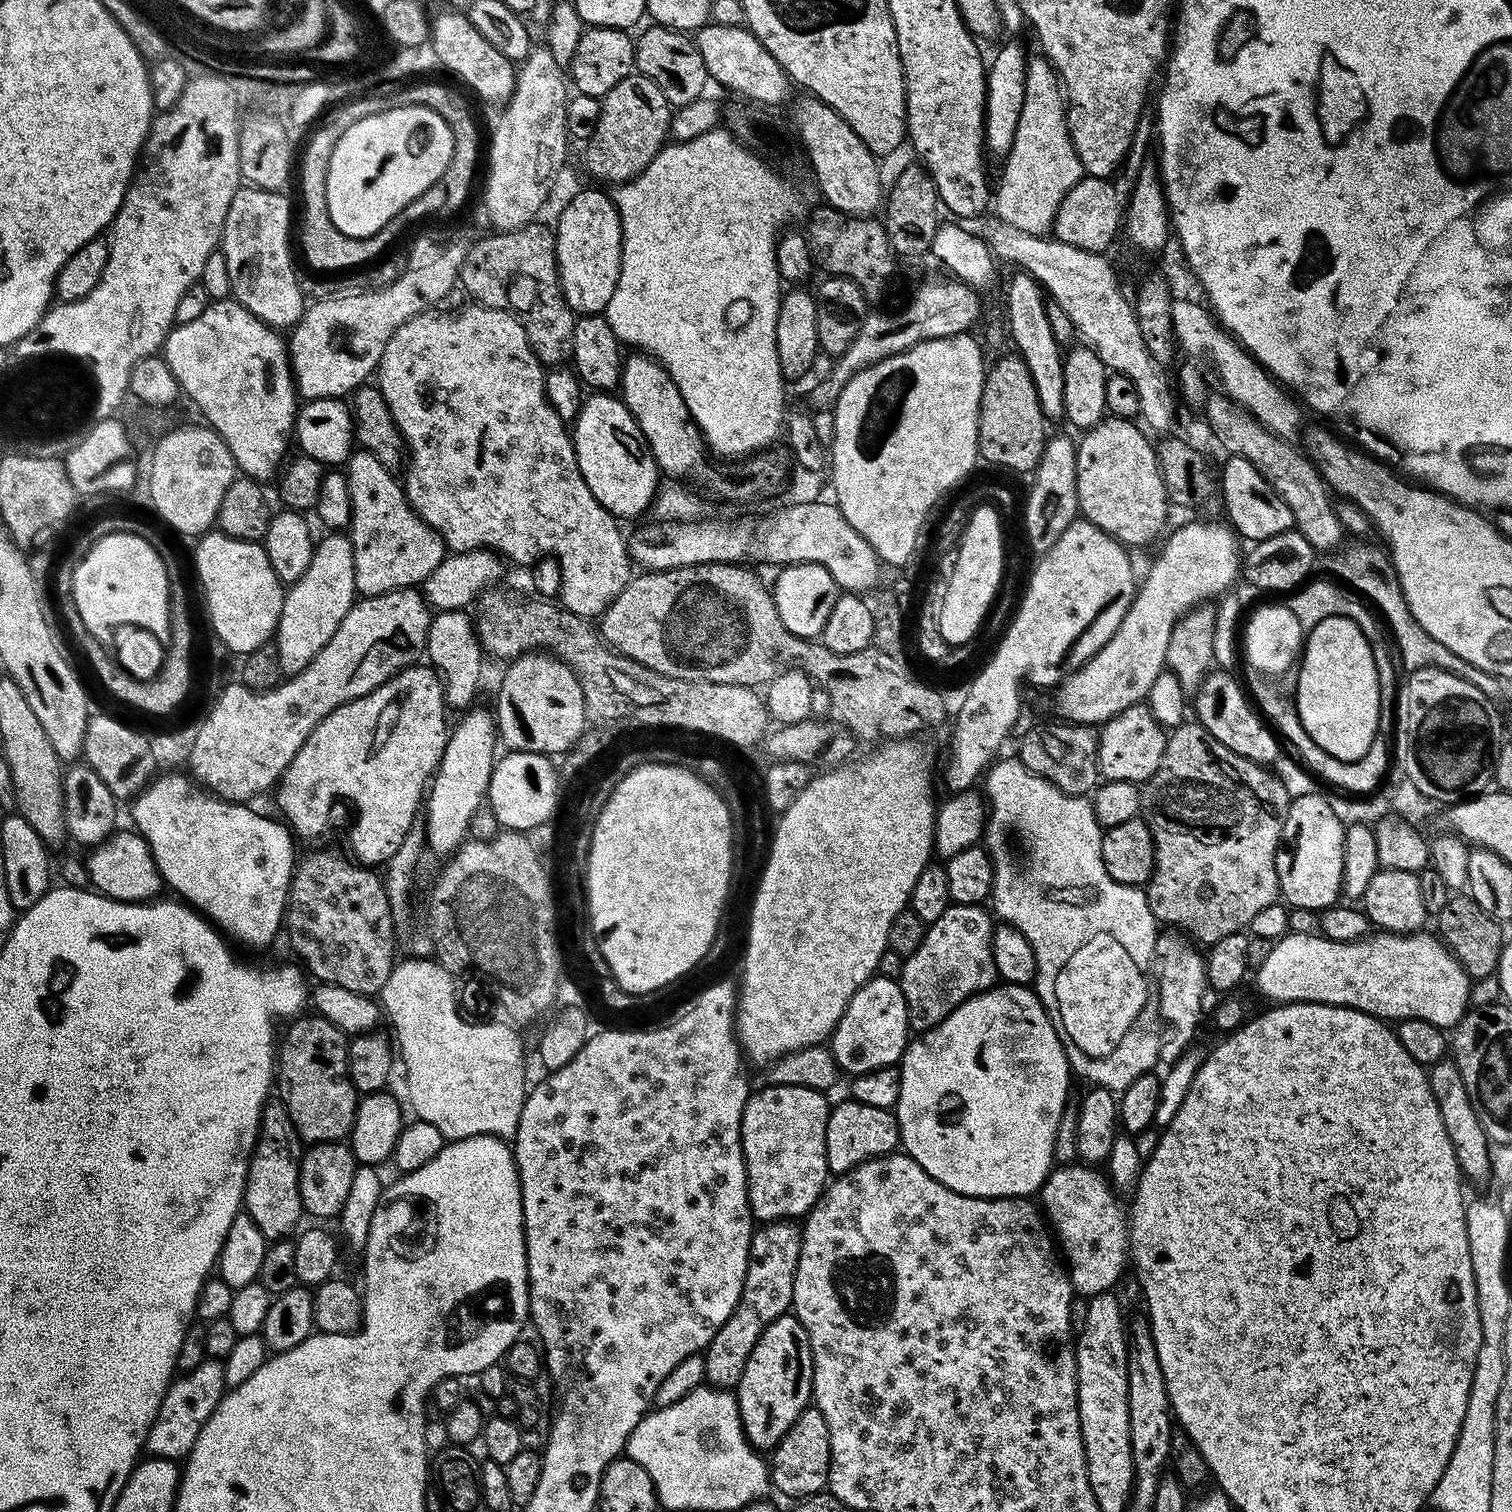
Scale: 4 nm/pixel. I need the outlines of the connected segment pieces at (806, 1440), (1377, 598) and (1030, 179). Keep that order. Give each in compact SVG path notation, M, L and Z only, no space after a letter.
M808 1406L770 1452L771 1487L789 1496L792 1502L819 1496L827 1489L831 1465L830 1426L826 1426L826 1418L816 1407Z
M1354 542L1350 545L1347 543L1344 547L1333 551L1328 557L1329 568L1338 576L1345 585L1348 585L1351 589L1354 589L1357 593L1362 592L1366 597L1370 598L1384 614L1396 640L1396 644L1400 650L1400 656L1398 652L1398 658L1400 658L1401 667L1405 671L1416 671L1422 668L1436 667L1442 669L1444 672L1452 673L1458 678L1462 678L1464 681L1470 682L1472 685L1477 686L1478 690L1482 690L1482 694L1486 694L1486 698L1490 698L1492 701L1499 701L1499 696L1503 694L1505 685L1502 683L1501 677L1492 676L1489 672L1478 669L1472 662L1466 662L1464 658L1459 658L1458 654L1454 654L1452 650L1446 649L1437 639L1431 638L1428 634L1422 630L1421 626L1415 619L1412 618L1412 612L1408 608L1408 604L1405 602L1404 592L1400 588L1399 580L1395 579L1394 569L1391 565L1389 555L1383 551L1366 542Z
M1041 53L1027 55L1024 100L1012 146L1003 162L999 186L992 198L995 217L1030 235L1045 235L1065 193L1082 179L1084 171L1068 134L1066 102L1059 77Z

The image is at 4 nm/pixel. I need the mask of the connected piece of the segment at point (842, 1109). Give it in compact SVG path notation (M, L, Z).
M845 1098L841 1104L833 1103L826 1122L826 1162L829 1173L843 1174L851 1168L857 1168L862 1162L872 1160L876 1156L887 1156L901 1147L900 1127L896 1121L895 1111L878 1106L862 1106L862 1102Z

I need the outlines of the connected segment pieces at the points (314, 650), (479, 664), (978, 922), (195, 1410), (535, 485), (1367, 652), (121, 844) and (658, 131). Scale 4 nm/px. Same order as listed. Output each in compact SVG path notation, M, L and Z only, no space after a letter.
M324 534L315 541L310 558L310 566L306 566L306 574L298 578L284 593L282 602L282 614L278 618L278 626L274 637L280 659L280 671L284 674L295 674L316 657L318 653L334 638L334 630L346 618L346 614L352 609L352 605L358 599L356 583L354 582L354 550L352 541L344 534Z
M464 610L437 611L433 615L431 626L428 627L426 656L444 685L444 703L449 709L468 710L477 703L476 691L480 688L480 671L483 670L486 659L477 625L473 617L471 620L467 614Z
M952 904L938 922L927 925L918 950L906 957L898 983L906 998L908 1026L913 1033L929 1032L959 1004L997 983L992 953L994 920L984 910L975 904Z
M205 1360L195 1371L173 1379L148 1431L145 1451L155 1459L177 1462L185 1459L197 1440L201 1426L220 1404L226 1389L224 1365L218 1360Z
M473 303L471 307L462 309L457 316L435 316L437 313L432 310L422 312L419 316L411 316L406 324L394 330L392 337L386 342L380 359L378 377L380 376L381 393L376 388L368 388L369 386L361 386L351 393L350 411L354 421L355 443L363 451L374 454L374 458L378 458L382 466L386 466L389 470L396 470L400 464L400 432L404 435L404 440L412 451L412 465L408 468L408 484L406 480L408 503L444 539L444 547L449 553L485 548L493 550L505 561L513 560L516 564L529 563L528 565L542 556L553 555L559 560L562 570L560 588L568 588L568 592L559 594L563 607L585 618L603 617L604 611L614 602L614 598L618 598L618 594L622 594L622 590L634 575L634 561L628 555L625 533L620 533L620 528L616 525L619 523L600 505L598 498L590 494L590 486L586 486L586 478L582 478L582 470L578 470L578 458L569 429L566 427L566 422L548 404L544 393L546 368L534 354L526 338L526 330L522 330L522 326L509 312L486 308L478 303Z
M1325 616L1322 622L1318 622L1313 626L1311 632L1307 633L1306 643L1302 649L1302 659L1299 661L1300 676L1298 678L1298 686L1296 687L1296 712L1300 715L1302 726L1306 730L1306 734L1310 734L1310 738L1314 738L1314 742L1318 746L1322 746L1322 750L1334 758L1345 761L1354 761L1361 759L1368 750L1370 750L1372 740L1378 736L1378 722L1380 721L1380 687L1378 686L1378 670L1374 666L1374 654L1372 647L1368 645L1368 639L1362 634L1357 621L1348 616Z
M117 830L103 844L95 845L89 852L92 853L86 856L86 863L92 879L91 887L100 895L121 900L123 904L152 902L161 895L160 888L165 887L164 879L160 877L150 846L139 832Z
M631 74L622 78L614 90L610 90L600 100L600 117L591 140L587 141L584 152L584 164L592 176L600 180L609 180L612 186L619 186L626 180L632 180L638 173L656 157L666 143L670 132L674 112L670 107L666 94L650 82L650 78L639 74Z

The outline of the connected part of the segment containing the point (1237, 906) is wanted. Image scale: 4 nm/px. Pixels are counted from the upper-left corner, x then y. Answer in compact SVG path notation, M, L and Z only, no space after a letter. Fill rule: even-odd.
M1183 722L1167 733L1162 762L1158 762L1158 770L1154 770L1152 777L1142 785L1139 815L1148 823L1156 851L1156 866L1152 869L1152 876L1146 885L1148 905L1154 918L1161 925L1177 924L1176 928L1191 937L1193 941L1201 940L1204 946L1211 946L1214 942L1218 942L1218 938L1226 938L1226 934L1244 932L1251 925L1254 914L1259 914L1262 910L1266 910L1266 906L1277 903L1281 899L1280 883L1276 873L1276 851L1280 849L1280 839L1288 817L1290 790L1275 771L1234 754L1234 750L1222 746L1222 742L1218 742L1218 738L1214 738L1214 734L1207 732L1200 723L1191 723Z

